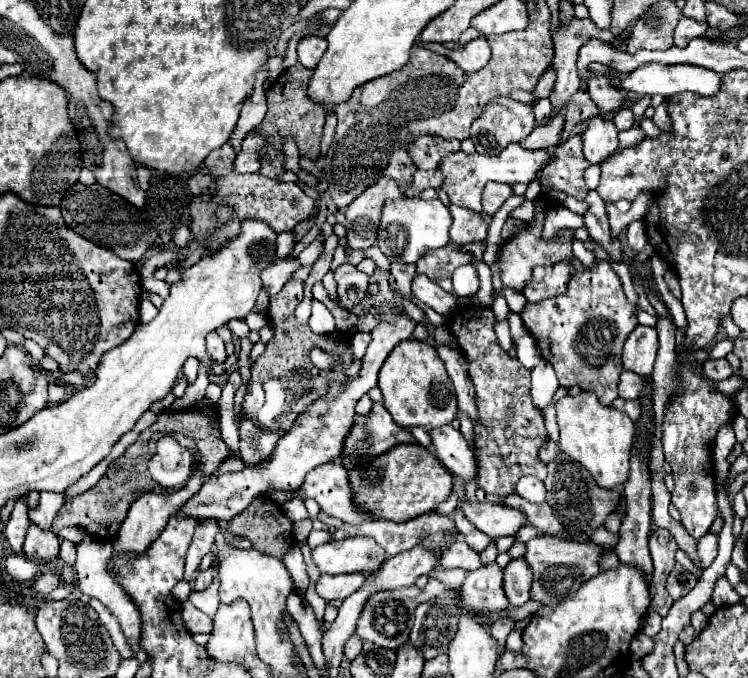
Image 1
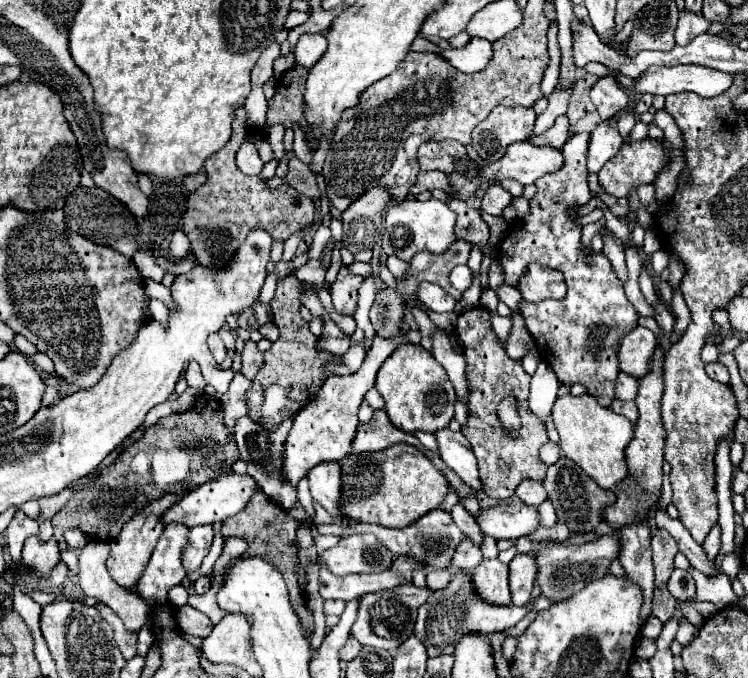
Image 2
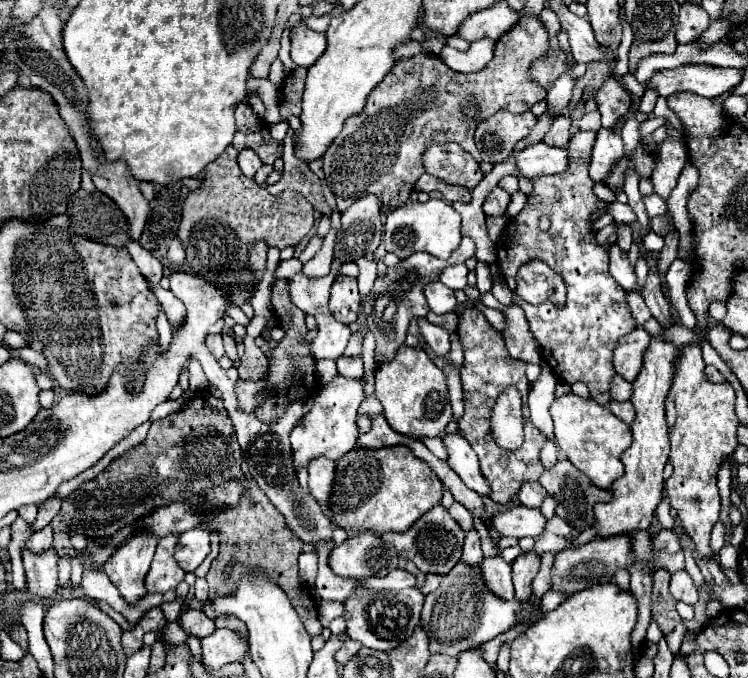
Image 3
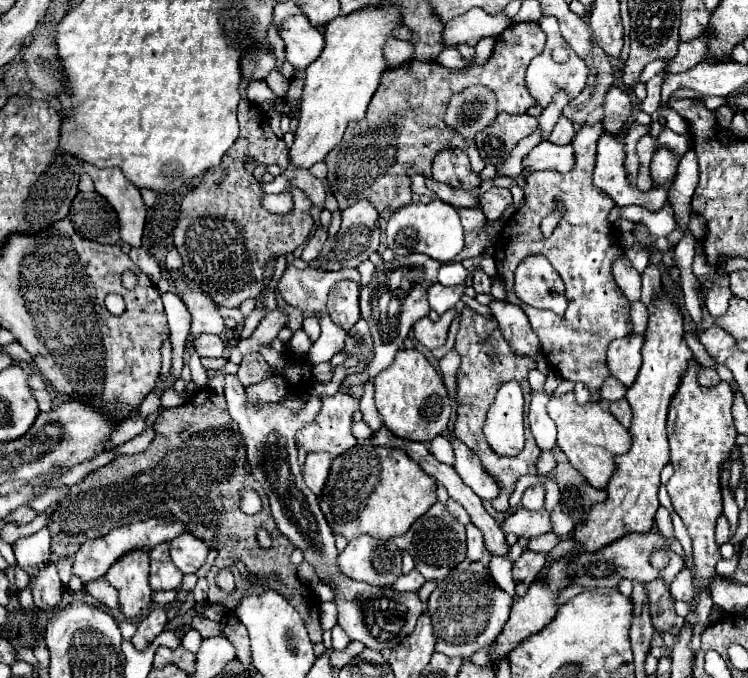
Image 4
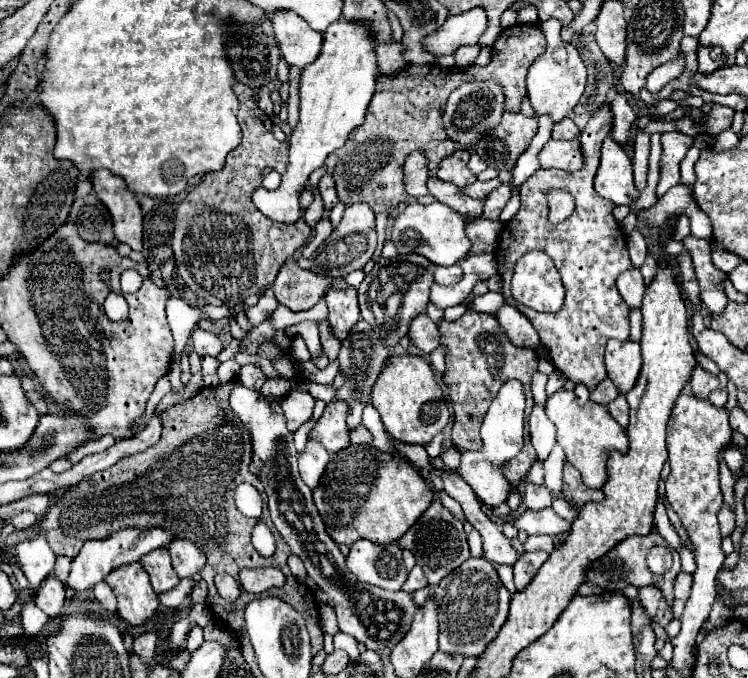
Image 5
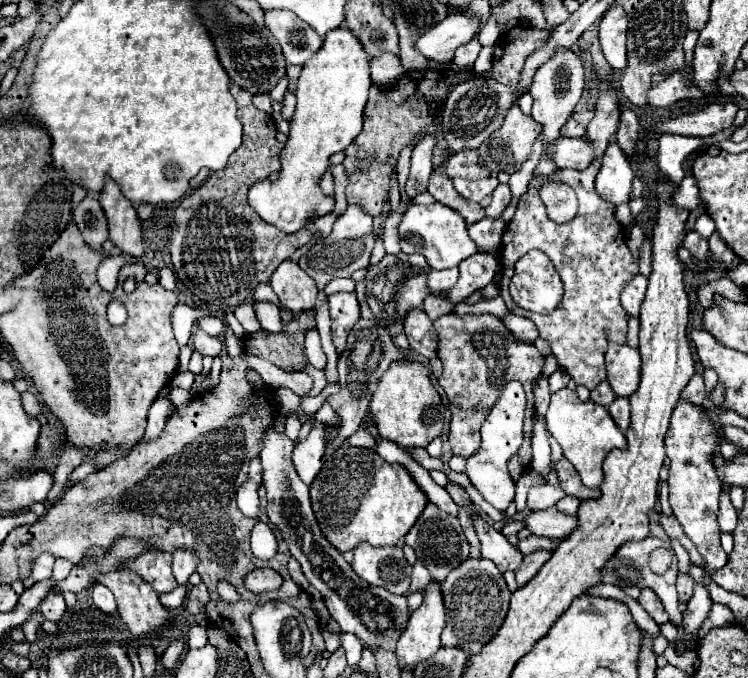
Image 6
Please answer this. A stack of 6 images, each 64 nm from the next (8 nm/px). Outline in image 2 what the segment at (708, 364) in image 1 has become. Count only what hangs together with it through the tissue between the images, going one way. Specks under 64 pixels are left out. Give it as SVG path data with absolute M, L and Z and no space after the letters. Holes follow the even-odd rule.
M722 362L706 364L706 374L708 374L712 380L716 380L716 382L722 382L722 384L728 384L728 382L730 382L728 368L726 368Z

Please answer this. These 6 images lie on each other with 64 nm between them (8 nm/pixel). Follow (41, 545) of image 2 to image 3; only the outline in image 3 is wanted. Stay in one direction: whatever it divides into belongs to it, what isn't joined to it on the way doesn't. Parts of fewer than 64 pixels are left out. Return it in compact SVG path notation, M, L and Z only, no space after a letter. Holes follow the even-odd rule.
M54 548L44 552L22 552L28 588L40 600L50 600L58 588L58 554Z

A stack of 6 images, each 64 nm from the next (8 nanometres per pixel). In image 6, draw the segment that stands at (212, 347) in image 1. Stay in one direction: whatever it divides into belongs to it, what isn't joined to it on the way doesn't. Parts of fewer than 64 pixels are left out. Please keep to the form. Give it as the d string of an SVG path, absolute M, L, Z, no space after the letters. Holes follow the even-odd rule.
M196 330L192 340L194 340L194 348L204 356L218 356L222 352L222 342L214 336L208 336L202 330Z

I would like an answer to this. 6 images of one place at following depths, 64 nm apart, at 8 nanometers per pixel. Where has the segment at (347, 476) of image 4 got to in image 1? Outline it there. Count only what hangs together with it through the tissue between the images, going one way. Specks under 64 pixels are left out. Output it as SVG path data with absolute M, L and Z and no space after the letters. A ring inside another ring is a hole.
M420 444L394 446L384 456L374 458L370 464L350 468L348 474L354 490L354 500L376 518L396 522L406 522L414 516L432 512L452 494L454 486L454 476L428 448Z

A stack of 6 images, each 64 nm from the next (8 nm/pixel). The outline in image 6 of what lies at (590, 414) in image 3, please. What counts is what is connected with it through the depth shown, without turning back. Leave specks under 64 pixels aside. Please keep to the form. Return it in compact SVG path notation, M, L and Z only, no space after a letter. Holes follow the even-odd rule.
M562 388L552 394L552 400L550 400L550 406L546 412L546 422L548 422L550 434L562 446L564 456L574 464L584 486L588 486L588 488L598 488L602 484L602 480L604 480L602 462L604 462L606 454L612 448L626 448L626 436L616 426L616 422L608 414L608 410L604 406L594 404L592 400L580 402L576 392L572 392L568 388Z

